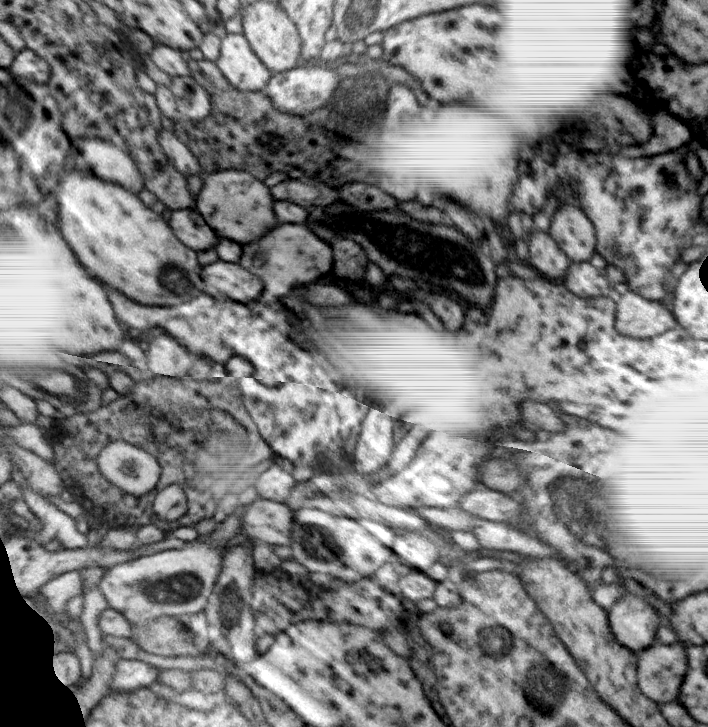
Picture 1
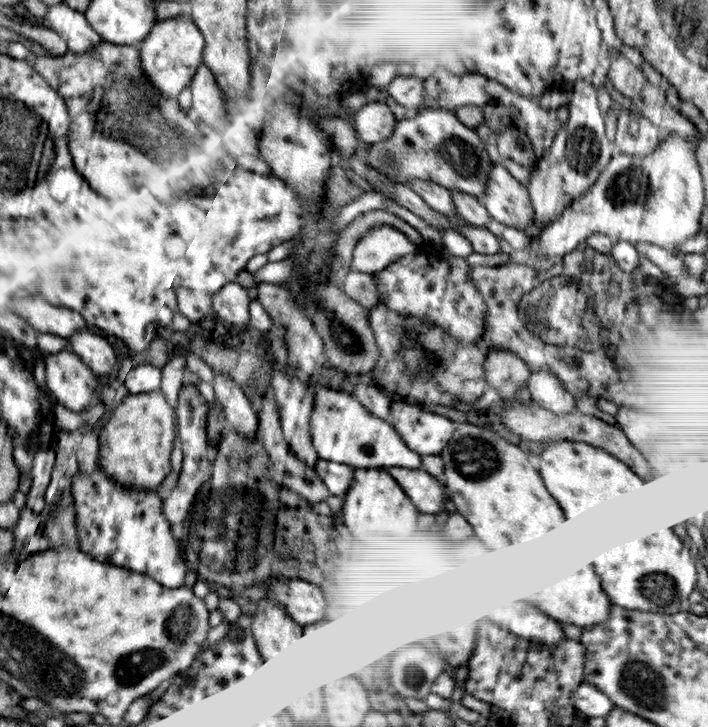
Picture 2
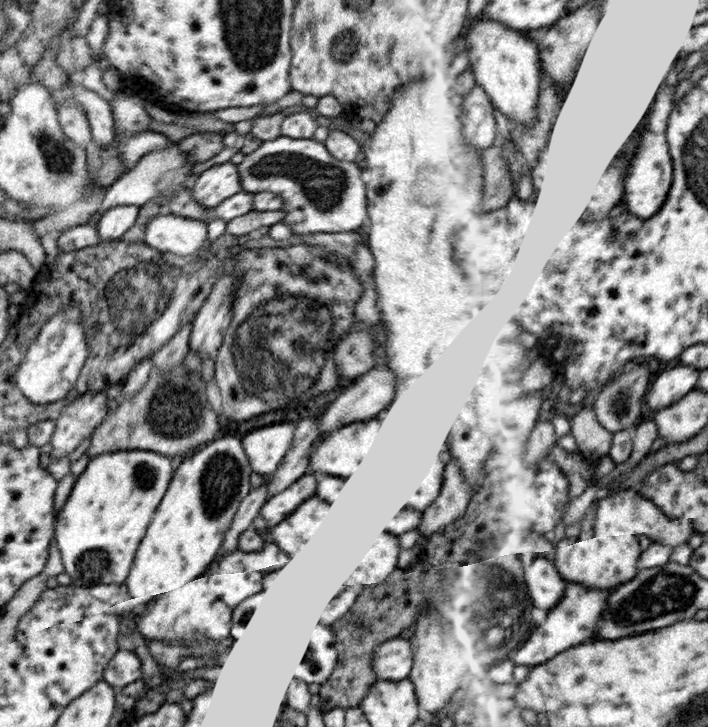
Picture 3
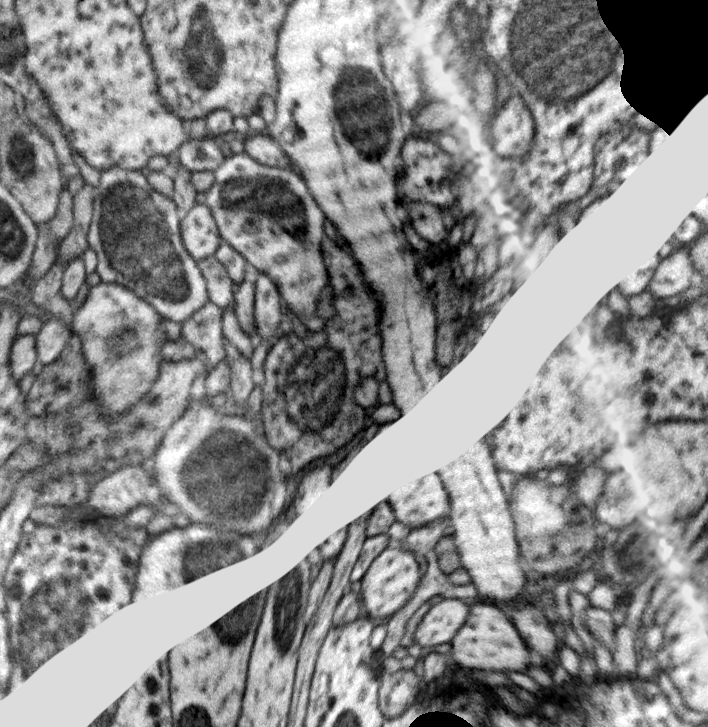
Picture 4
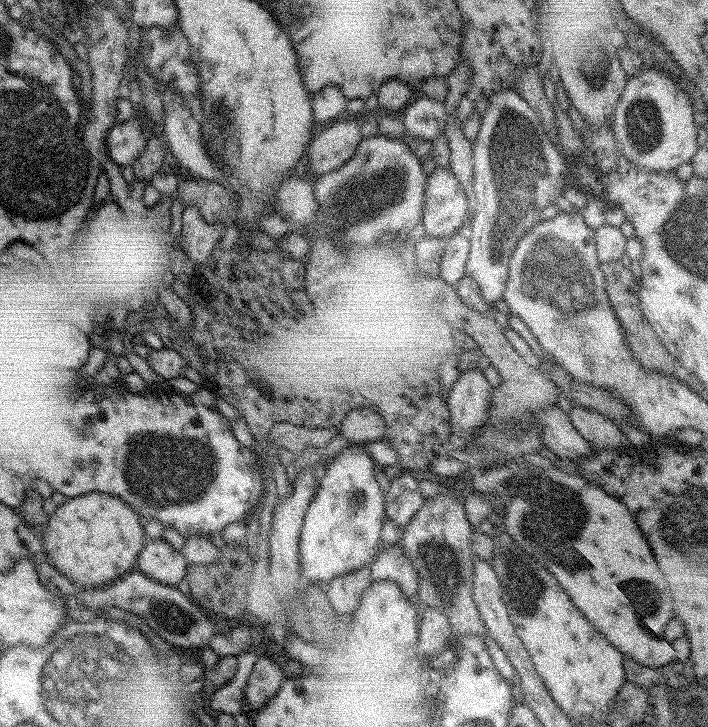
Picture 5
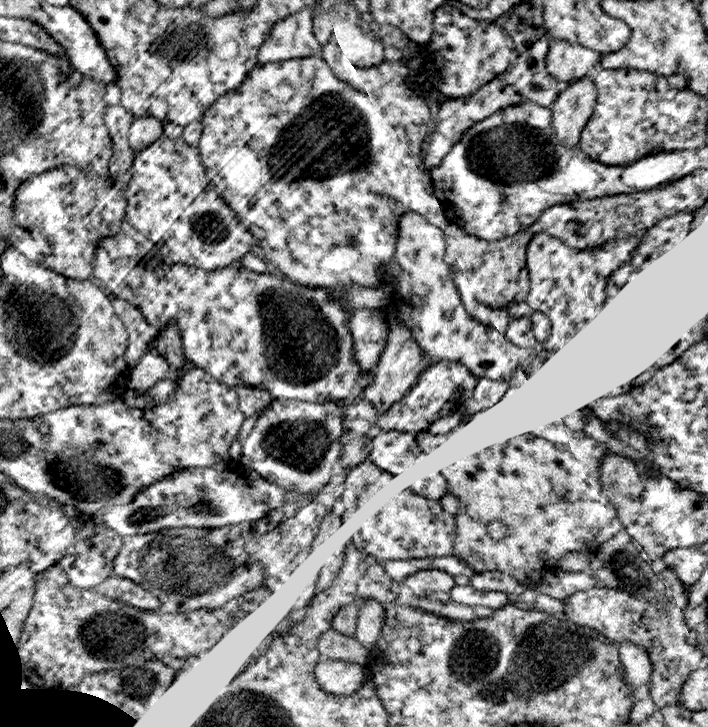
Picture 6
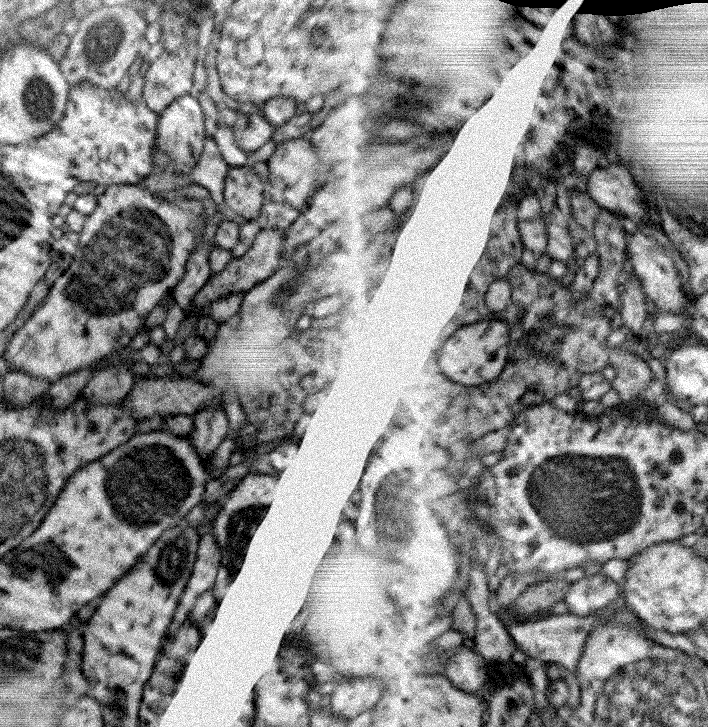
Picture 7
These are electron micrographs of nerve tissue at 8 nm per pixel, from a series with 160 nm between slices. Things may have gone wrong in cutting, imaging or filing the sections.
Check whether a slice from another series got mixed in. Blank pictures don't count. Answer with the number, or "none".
6

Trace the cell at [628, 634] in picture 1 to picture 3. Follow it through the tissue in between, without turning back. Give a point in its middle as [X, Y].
[505, 61]

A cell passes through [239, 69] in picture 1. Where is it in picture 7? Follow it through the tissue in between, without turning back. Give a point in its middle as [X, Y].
[446, 718]

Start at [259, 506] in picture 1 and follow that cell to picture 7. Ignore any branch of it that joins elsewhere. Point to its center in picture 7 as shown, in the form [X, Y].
[243, 191]

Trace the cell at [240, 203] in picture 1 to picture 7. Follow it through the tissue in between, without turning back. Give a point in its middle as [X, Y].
[365, 641]

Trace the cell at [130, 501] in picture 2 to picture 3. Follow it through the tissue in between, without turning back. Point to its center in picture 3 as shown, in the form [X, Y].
[574, 619]

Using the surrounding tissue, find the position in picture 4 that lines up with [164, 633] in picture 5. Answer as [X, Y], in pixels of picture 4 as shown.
[638, 575]

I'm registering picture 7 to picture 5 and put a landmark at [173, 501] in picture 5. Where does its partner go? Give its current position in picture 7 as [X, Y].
[579, 530]

